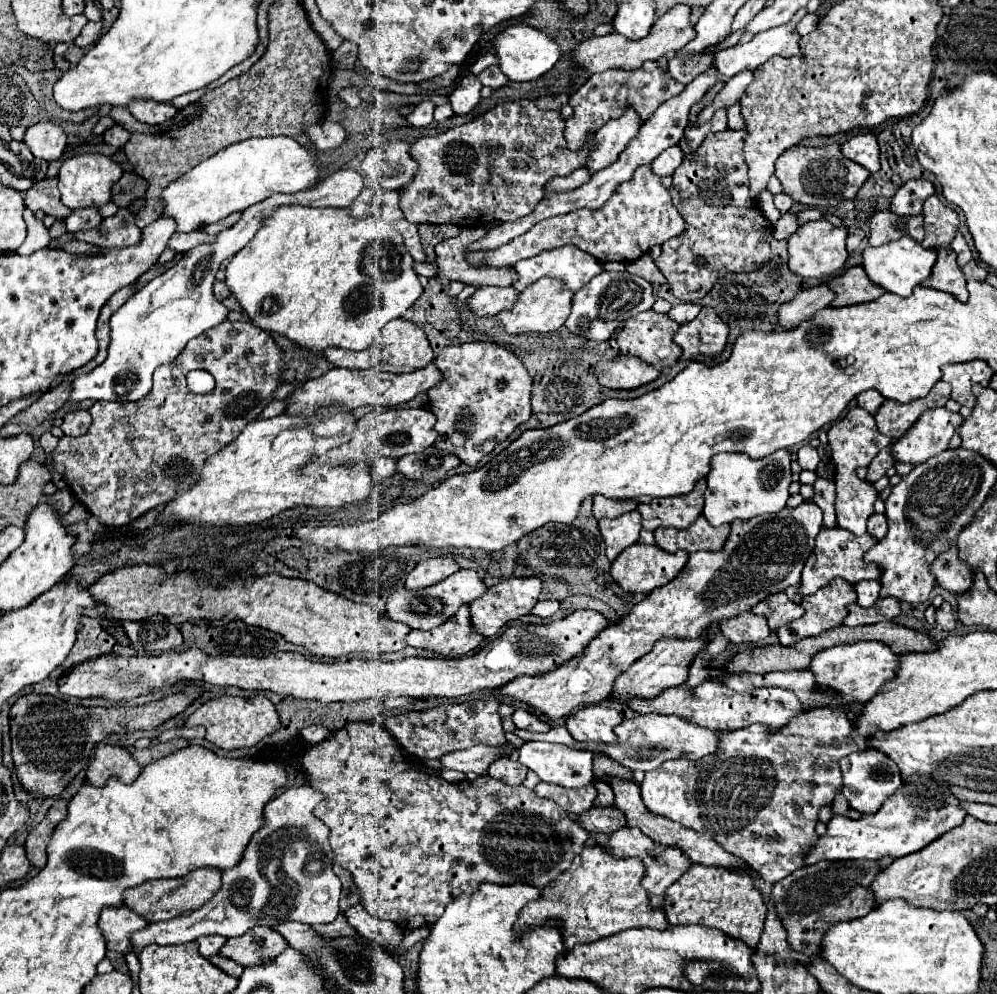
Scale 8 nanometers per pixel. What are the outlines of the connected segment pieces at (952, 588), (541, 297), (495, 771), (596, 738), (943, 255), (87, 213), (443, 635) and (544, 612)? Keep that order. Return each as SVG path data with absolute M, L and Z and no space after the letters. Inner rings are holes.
M952 545L952 549L948 549L944 555L938 557L938 559L932 563L930 571L934 573L938 585L944 587L944 589L950 591L950 593L962 595L962 593L970 591L970 587L972 587L972 583L974 583L974 579L972 579L968 567L958 559L958 549L956 549L956 545Z
M542 277L538 281L534 281L532 285L528 285L518 301L514 303L514 307L510 311L502 311L496 315L496 319L500 321L502 329L510 335L520 335L520 333L550 333L550 331L558 331L564 321L570 315L570 301L572 301L572 293L562 289L562 283L558 279L548 279Z
M500 757L488 767L488 775L504 781L506 785L520 785L526 779L528 769L514 757Z
M586 705L568 717L566 729L576 741L614 743L614 727L622 723L616 709L604 705Z
M950 247L938 249L938 261L932 269L932 275L926 279L924 287L932 287L944 293L954 295L958 301L966 303L968 301L968 291L966 291L966 277L962 269L956 263L956 255Z
M96 207L76 209L66 219L66 231L68 233L76 233L76 231L82 231L82 229L94 229L94 227L100 225L100 221L102 221L102 217L98 215L98 209Z
M462 605L460 611L450 617L440 627L430 631L412 629L406 635L406 643L416 649L426 649L444 657L462 657L476 649L484 637L472 629L468 605Z
M546 599L546 601L540 601L540 603L532 609L532 613L538 615L538 617L552 617L558 609L560 609L560 603L558 603L558 601Z

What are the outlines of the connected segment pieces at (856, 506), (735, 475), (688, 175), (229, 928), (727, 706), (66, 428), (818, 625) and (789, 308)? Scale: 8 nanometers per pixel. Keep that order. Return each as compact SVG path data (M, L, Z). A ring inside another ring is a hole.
M852 407L844 419L836 421L828 431L828 445L830 445L830 461L834 465L834 483L836 483L836 519L842 529L852 531L854 535L866 533L866 521L874 513L874 501L878 499L878 491L872 483L862 481L856 475L858 467L868 467L872 459L878 455L880 449L892 443L890 437L878 433L874 417L862 409Z
M780 449L758 461L744 453L718 453L712 457L712 469L706 477L708 489L704 493L702 515L710 525L718 527L736 519L752 519L756 515L778 513L786 507L790 496L790 453Z
M726 129L726 131L722 131L722 133L708 135L708 137L704 139L704 143L698 147L698 151L696 151L694 155L686 155L686 157L684 157L684 163L682 163L682 165L674 171L674 175L672 175L672 177L674 177L672 187L670 187L672 203L676 205L676 209L680 211L680 215L684 217L684 221L686 221L686 229L684 229L684 233L682 233L682 235L678 235L678 237L674 237L674 239L670 239L670 241L666 241L666 243L662 245L662 255L656 259L656 265L658 265L658 269L664 273L666 281L670 283L670 289L672 289L674 297L678 297L678 299L682 299L682 301L692 301L692 303L694 303L694 301L702 299L702 297L704 297L704 295L712 289L712 285L714 285L714 281L716 281L718 277L722 277L722 275L726 275L726 273L750 273L750 271L756 271L756 269L760 269L764 263L768 263L768 261L770 261L770 257L772 257L772 253L770 253L772 225L770 225L763 216L758 205L758 199L756 199L756 201L752 201L748 198L750 181L748 177L748 165L745 161L743 152L744 141L742 141L740 131L742 130Z
M308 783L302 787L286 787L280 795L276 795L272 801L268 801L264 807L264 825L260 827L258 833L252 835L242 861L222 873L222 887L220 887L220 891L214 893L214 899L210 899L210 903L204 903L198 911L188 911L186 915L178 915L168 921L150 923L142 931L136 931L130 937L134 951L138 953L150 943L158 943L158 945L190 943L202 935L238 937L258 925L274 929L276 923L286 923L286 921L300 921L300 923L308 923L308 925L334 921L336 915L340 913L340 909L338 909L340 879L332 871L334 857L332 857L332 849L328 845L328 827L318 817L314 817L314 807L320 801L322 801L322 793ZM284 839L294 839L294 841L284 847Z
M716 679L704 681L698 687L672 687L662 691L654 699L628 699L628 705L646 715L646 713L662 713L662 715L678 715L686 717L690 723L714 729L714 731L734 731L750 727L750 723L760 723L768 727L770 733L780 731L786 723L790 723L794 717L804 713L802 703L798 697L784 689L754 689L752 693L736 693L732 689L726 689Z
M72 411L64 417L62 431L64 435L82 435L90 427L90 415L88 411Z
M834 579L832 585L822 587L818 593L804 597L802 607L804 615L784 627L778 629L778 637L782 645L794 645L800 639L820 635L828 629L842 625L844 617L848 615L846 605L856 601L856 591L850 583L842 579Z
M814 285L810 289L800 291L790 303L784 303L778 311L778 323L784 329L792 329L798 323L816 315L816 311L826 309L834 301L834 291L826 285Z

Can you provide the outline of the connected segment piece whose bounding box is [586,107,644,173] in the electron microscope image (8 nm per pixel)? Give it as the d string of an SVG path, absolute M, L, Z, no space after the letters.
M626 107L622 117L612 119L604 127L600 127L596 133L596 145L590 151L590 161L586 163L586 167L594 173L612 165L614 159L618 159L618 155L630 143L630 139L638 135L642 123L644 121L634 111L634 107Z

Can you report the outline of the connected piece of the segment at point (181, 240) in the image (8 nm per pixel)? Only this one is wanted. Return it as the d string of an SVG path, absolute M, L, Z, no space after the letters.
M192 231L192 233L174 233L170 237L170 243L168 243L168 249L172 251L178 251L178 253L186 253L202 243L212 243L214 241L214 235L206 235L202 231Z

